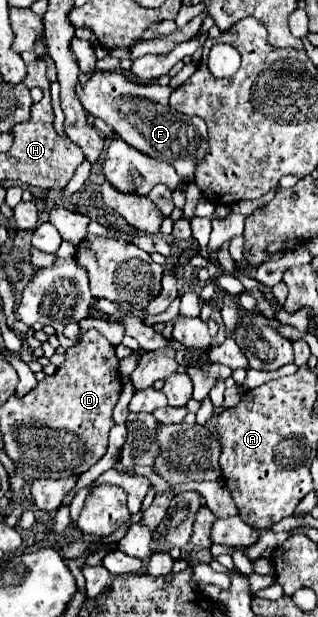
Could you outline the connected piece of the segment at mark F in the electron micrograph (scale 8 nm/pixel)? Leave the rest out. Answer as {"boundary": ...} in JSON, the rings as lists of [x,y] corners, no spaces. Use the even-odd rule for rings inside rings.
{"boundary":[[[94,72],[86,82],[76,86],[76,96],[88,114],[110,124],[116,136],[126,140],[132,148],[174,166],[180,180],[190,184],[194,182],[196,164],[204,158],[206,152],[206,124],[198,116],[190,118],[172,110],[168,104],[170,94],[170,86],[134,84],[118,72]]]}

